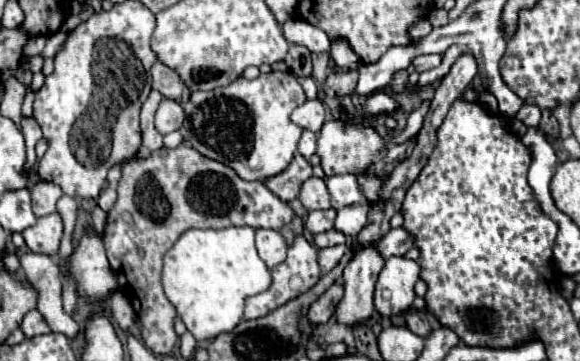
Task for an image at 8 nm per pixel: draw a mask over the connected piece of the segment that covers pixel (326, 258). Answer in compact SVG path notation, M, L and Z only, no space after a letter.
M331 246L331 248L321 248L319 250L319 268L321 268L321 274L327 274L337 262L339 258L347 252L347 246Z

